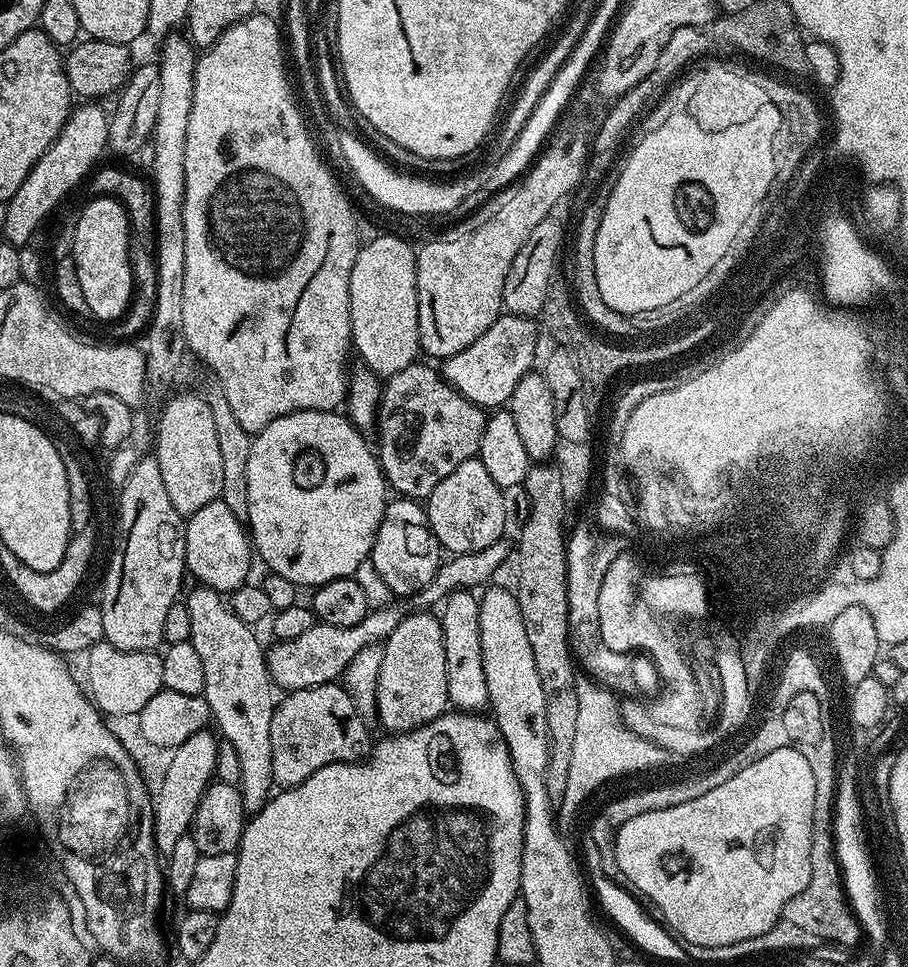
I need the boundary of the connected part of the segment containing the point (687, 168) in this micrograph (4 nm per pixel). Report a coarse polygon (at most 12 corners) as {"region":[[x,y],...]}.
{"region":[[783,114],[641,135],[598,226],[606,306],[657,311],[770,187]]}

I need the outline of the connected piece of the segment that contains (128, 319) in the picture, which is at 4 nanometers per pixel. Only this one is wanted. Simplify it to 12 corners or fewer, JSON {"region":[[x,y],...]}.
{"region":[[124,168],[90,184],[128,216],[132,302],[113,337],[143,333],[156,308],[156,194]]}

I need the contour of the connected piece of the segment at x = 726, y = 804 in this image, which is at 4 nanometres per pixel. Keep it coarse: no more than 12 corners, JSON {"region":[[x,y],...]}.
{"region":[[764,753],[630,818],[620,864],[694,941],[810,882],[814,770]]}

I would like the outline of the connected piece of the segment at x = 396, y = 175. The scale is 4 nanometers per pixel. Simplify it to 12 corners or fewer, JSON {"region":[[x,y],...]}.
{"region":[[341,131],[356,180],[383,208],[440,218],[456,212],[452,182],[397,172]]}

